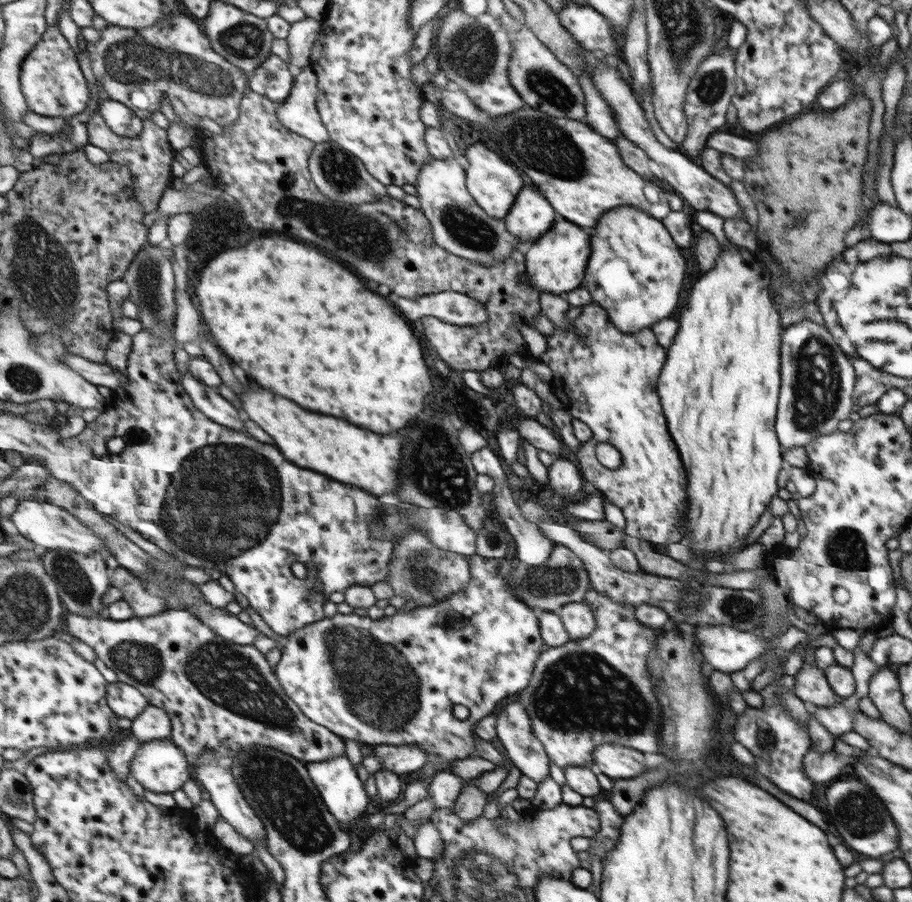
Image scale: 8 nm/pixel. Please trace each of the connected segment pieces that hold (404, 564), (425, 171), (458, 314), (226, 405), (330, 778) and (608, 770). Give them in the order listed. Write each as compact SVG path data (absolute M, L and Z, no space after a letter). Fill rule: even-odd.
M411 528L409 535L394 546L389 574L384 581L392 586L396 595L408 601L417 600L418 607L432 606L466 586L471 580L470 570L468 556L436 548L419 528Z
M436 157L420 169L415 182L421 211L431 221L435 243L455 256L495 265L520 250L519 237L512 236L503 219L490 216L466 190L464 170L456 158L440 160Z
M439 292L420 298L400 298L396 294L388 294L388 302L396 304L396 308L400 308L408 320L436 316L444 323L466 327L481 325L489 317L486 309L476 299L461 292Z
M191 372L183 375L183 383L196 406L212 417L212 420L239 431L248 431L242 418L244 414L230 400L226 400L217 387L204 384L204 381Z
M345 754L345 756L337 756L324 762L308 762L307 767L315 783L319 785L324 800L327 801L328 807L332 814L336 816L336 819L350 831L359 831L358 829L350 828L356 826L356 822L366 814L368 794L364 790L362 780L358 778L358 774L356 774L356 770L352 766L352 760Z
M602 744L593 752L596 756L593 762L595 770L617 781L620 778L634 778L646 772L644 756L634 748L616 746L616 744Z

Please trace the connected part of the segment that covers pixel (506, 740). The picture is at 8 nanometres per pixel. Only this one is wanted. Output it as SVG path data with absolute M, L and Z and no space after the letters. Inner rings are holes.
M519 699L504 706L497 715L497 736L521 774L537 784L546 780L551 762L543 744L534 736L532 721Z

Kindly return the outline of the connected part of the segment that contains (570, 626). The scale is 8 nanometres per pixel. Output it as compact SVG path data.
M583 601L565 604L557 613L572 641L586 638L595 629L592 609Z

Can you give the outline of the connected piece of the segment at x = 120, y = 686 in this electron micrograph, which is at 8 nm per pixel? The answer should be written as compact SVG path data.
M118 681L109 685L110 706L121 717L136 720L151 705L148 697L140 690L125 682Z

